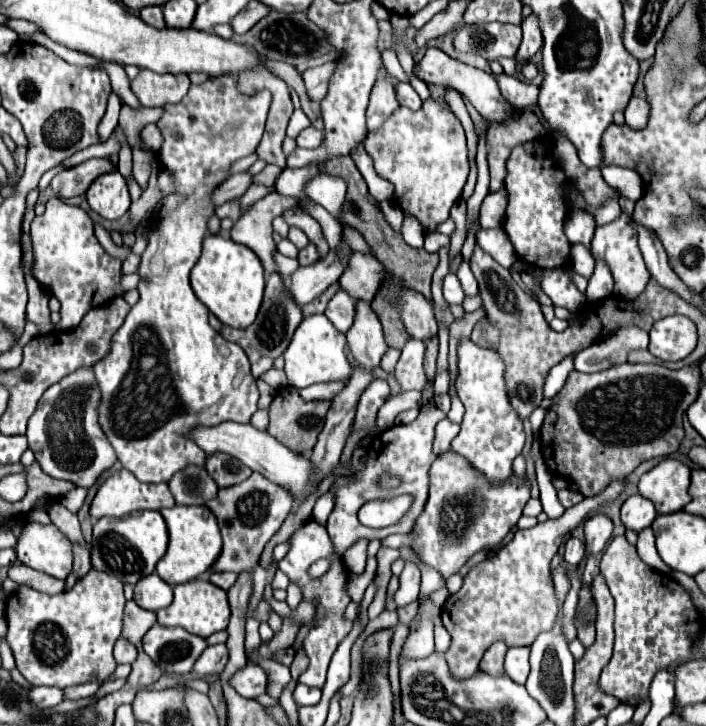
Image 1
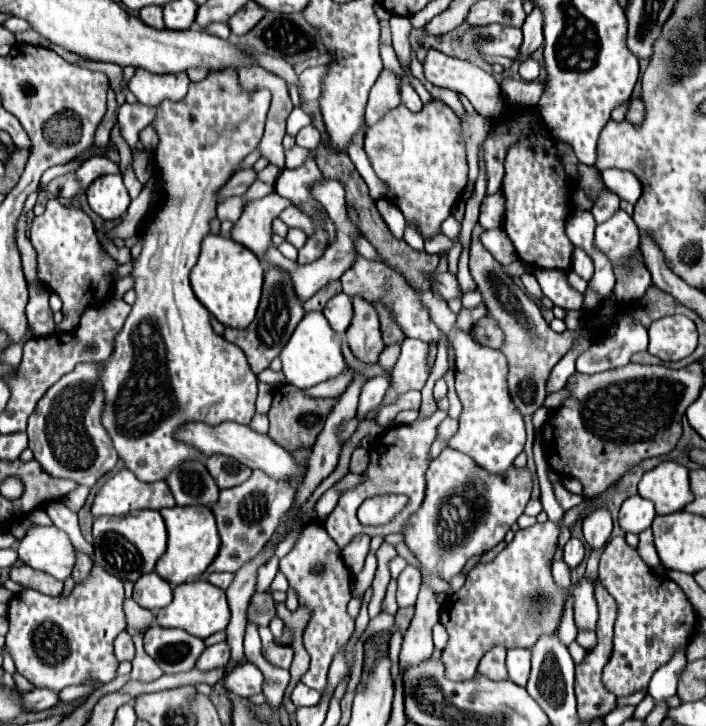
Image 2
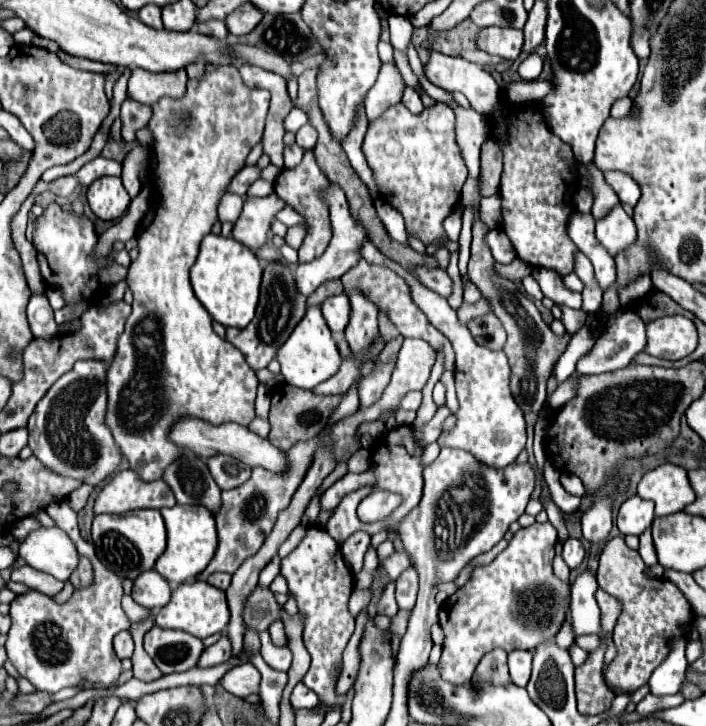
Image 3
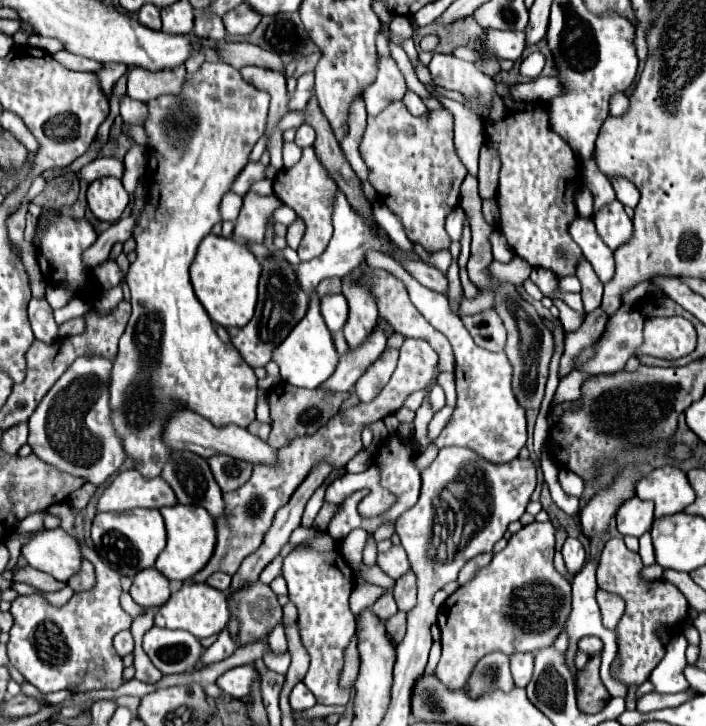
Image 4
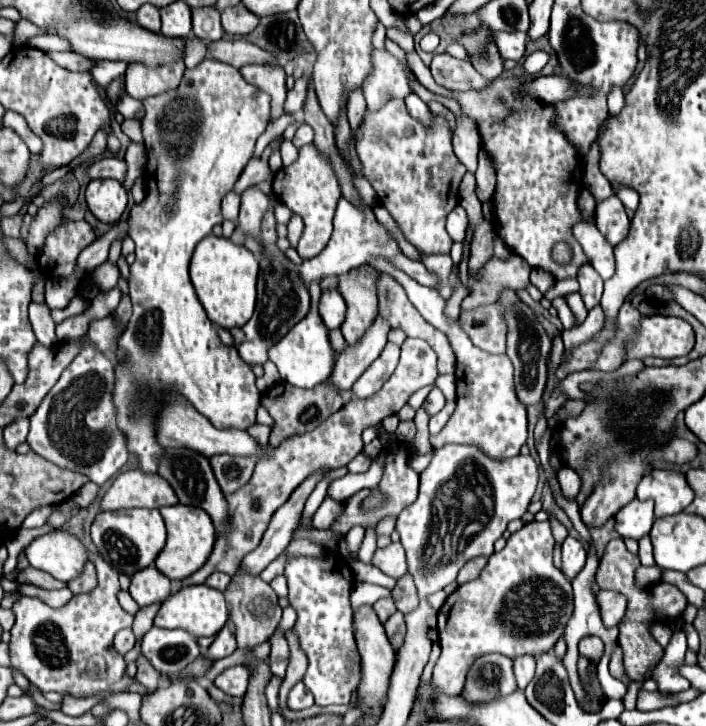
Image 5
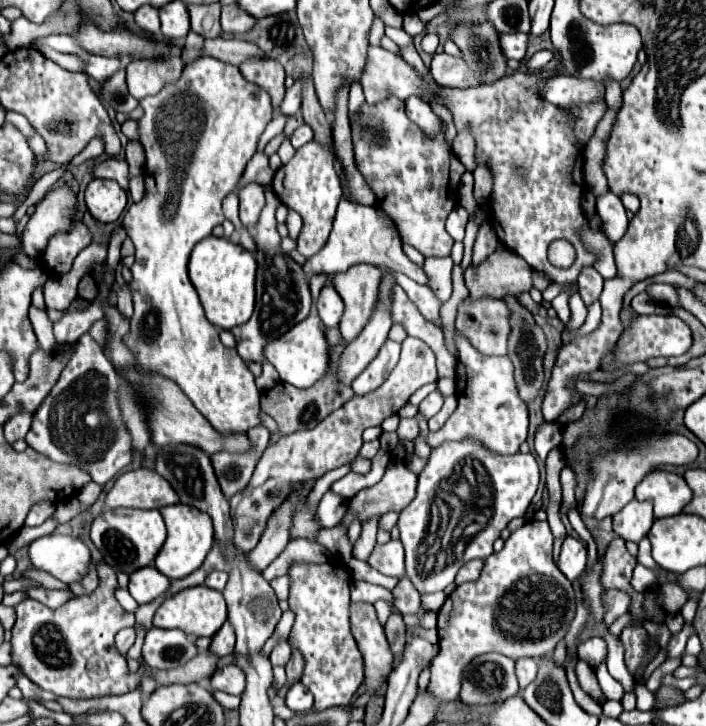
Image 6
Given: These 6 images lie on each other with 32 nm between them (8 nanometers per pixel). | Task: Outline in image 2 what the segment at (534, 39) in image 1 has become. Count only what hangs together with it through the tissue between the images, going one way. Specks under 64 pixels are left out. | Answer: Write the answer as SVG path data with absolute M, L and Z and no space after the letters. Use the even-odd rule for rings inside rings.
M532 10L532 14L526 16L524 20L524 42L520 46L520 58L530 58L544 42L544 36L542 36L542 14L540 10Z

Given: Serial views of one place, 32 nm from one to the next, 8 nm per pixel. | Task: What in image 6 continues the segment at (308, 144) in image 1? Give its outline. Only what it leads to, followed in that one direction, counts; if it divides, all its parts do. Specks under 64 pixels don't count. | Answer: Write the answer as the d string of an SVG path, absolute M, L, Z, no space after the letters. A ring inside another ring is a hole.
M302 124L294 134L292 134L292 138L290 138L290 142L292 142L292 146L294 148L300 148L300 146L304 146L304 144L308 144L310 140L314 138L314 134L312 134L312 128L308 126L308 124Z

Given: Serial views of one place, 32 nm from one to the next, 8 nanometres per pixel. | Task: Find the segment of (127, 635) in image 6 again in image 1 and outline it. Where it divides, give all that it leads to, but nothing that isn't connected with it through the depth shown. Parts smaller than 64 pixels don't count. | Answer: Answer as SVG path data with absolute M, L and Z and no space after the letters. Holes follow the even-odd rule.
M118 638L116 646L114 646L114 658L116 658L116 662L118 664L134 664L136 656L138 656L136 648L128 640Z

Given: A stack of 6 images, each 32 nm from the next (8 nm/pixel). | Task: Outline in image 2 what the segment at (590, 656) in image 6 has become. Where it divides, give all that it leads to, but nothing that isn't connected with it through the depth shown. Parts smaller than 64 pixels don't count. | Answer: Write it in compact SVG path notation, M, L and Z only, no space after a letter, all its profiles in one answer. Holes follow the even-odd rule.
M580 630L576 640L578 640L578 644L580 644L582 648L590 650L590 648L596 644L596 632L594 632L594 630Z

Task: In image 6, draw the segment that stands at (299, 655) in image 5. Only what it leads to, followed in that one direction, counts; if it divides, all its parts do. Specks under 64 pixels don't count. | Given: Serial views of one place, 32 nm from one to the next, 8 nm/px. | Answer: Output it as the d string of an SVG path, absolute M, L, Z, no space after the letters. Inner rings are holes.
M292 646L292 658L290 658L290 662L286 664L286 686L282 686L282 690L278 692L278 696L280 696L282 700L286 698L286 690L302 678L304 666L306 666L304 656L300 654L300 650L298 650L298 648L294 648L294 646Z

